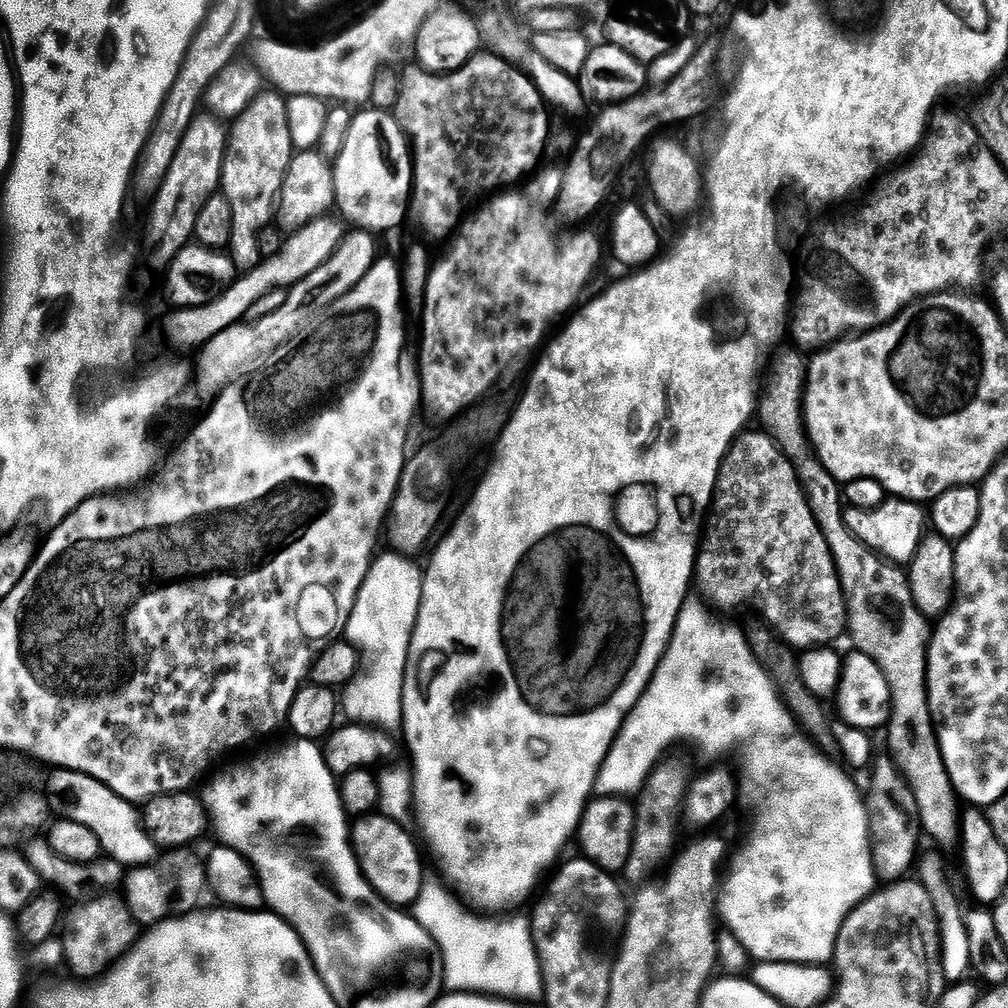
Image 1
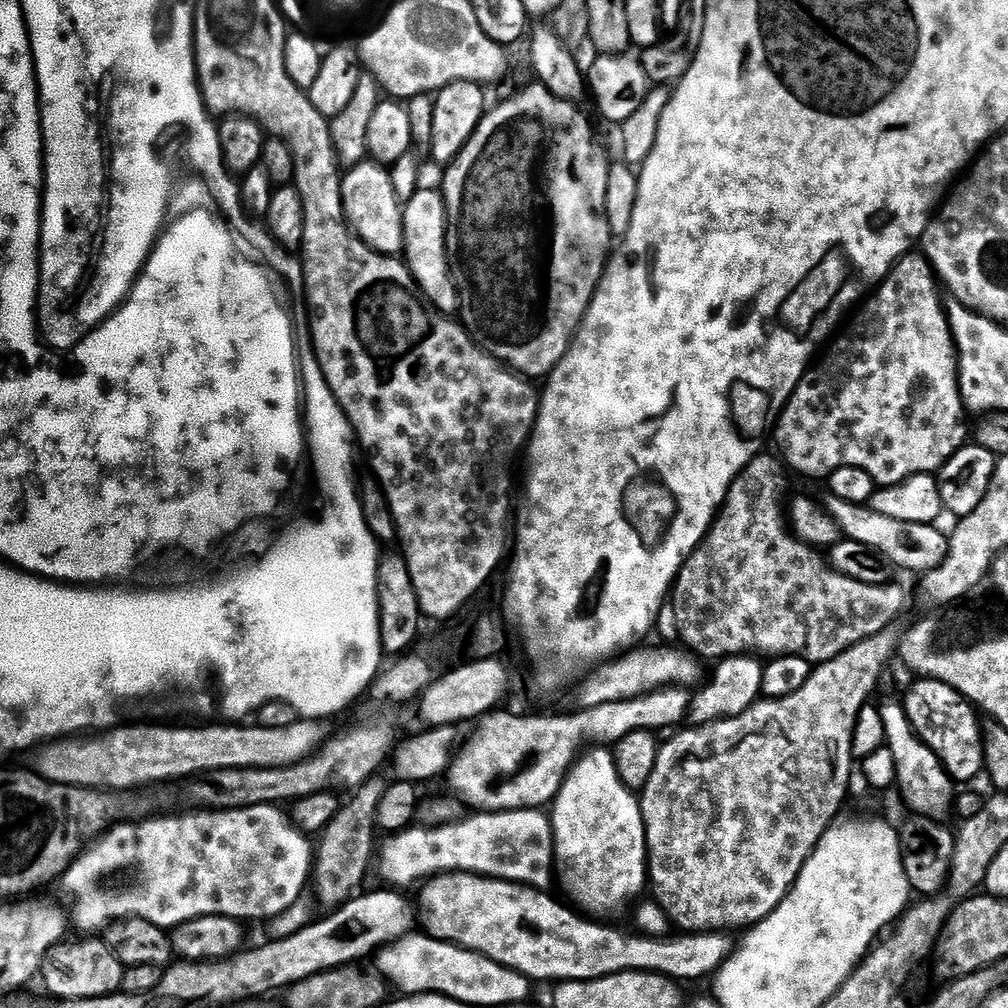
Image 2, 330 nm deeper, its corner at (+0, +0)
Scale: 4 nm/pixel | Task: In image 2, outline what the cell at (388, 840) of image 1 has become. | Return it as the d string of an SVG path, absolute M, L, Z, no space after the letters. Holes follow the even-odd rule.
M473 872L440 873L431 877L422 887L418 910L424 916L427 935L490 957L492 961L521 972L536 982L597 980L619 972L657 972L677 982L700 980L703 976L711 977L719 972L721 964L734 951L734 944L728 941L729 937L718 932L684 934L680 940L653 938L645 934L639 937L623 936L614 928L603 928L600 925L603 923L577 914L571 907L563 908L554 897L547 896L547 891L509 880L479 876Z

